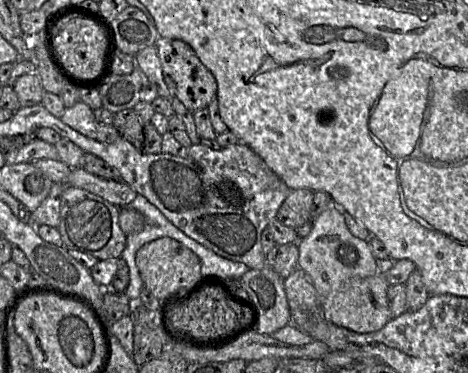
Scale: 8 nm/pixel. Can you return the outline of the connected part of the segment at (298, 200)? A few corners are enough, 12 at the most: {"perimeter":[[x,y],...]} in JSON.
{"perimeter":[[294,189],[276,219],[297,229],[311,218],[314,192]]}

